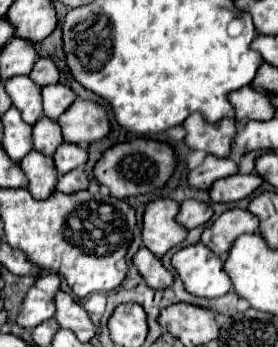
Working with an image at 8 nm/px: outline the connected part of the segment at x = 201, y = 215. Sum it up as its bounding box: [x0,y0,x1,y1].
[176,199,212,229]

